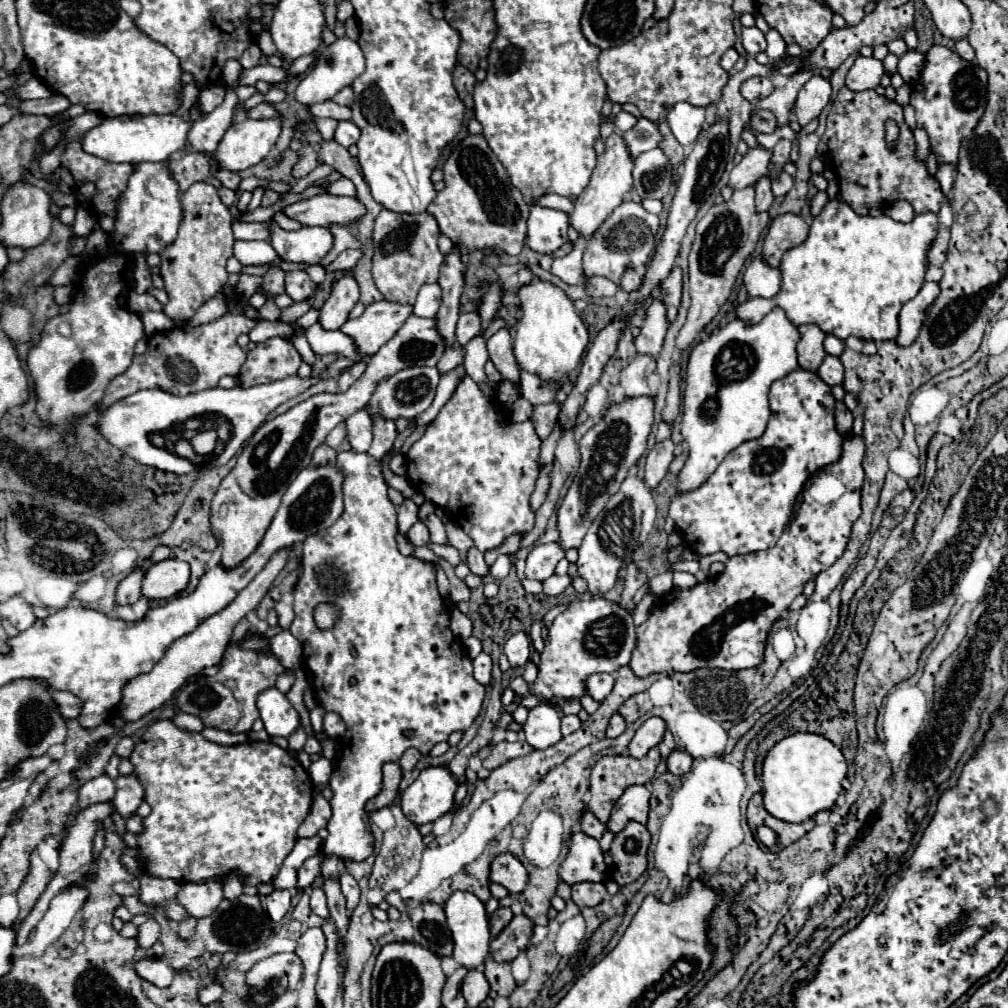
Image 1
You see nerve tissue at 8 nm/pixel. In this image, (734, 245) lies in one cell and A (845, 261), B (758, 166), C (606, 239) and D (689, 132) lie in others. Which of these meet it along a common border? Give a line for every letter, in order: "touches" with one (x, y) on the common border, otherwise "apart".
A: apart
B: touches (744, 187)
C: apart
D: apart

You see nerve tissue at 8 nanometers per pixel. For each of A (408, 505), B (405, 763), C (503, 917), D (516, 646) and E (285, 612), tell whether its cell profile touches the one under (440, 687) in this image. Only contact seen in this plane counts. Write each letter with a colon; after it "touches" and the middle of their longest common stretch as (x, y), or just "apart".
A: touches (396, 520)
B: touches (407, 749)
C: apart
D: apart
E: touches (294, 615)

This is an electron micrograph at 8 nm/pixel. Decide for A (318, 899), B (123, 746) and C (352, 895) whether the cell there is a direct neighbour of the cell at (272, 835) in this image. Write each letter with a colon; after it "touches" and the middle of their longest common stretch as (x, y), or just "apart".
A: apart
B: touches (133, 749)
C: apart

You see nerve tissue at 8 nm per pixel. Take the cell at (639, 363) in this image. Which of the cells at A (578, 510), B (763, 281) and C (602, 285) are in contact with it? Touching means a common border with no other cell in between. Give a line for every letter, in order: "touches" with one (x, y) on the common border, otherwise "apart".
A: touches (639, 396)
B: apart
C: apart

